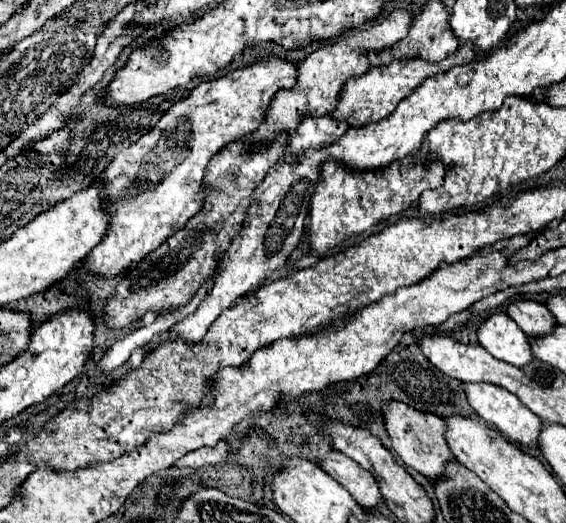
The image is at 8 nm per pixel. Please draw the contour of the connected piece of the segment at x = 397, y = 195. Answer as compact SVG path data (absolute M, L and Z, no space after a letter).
M421 148L419 154L405 156L399 162L393 162L381 170L369 172L369 174L351 174L333 160L327 160L317 184L317 190L311 198L311 210L309 210L309 246L317 254L325 256L329 250L345 242L347 238L353 238L383 220L401 214L403 210L411 208L423 190L438 188L443 182L445 170L439 160L425 166L427 162L427 150Z

